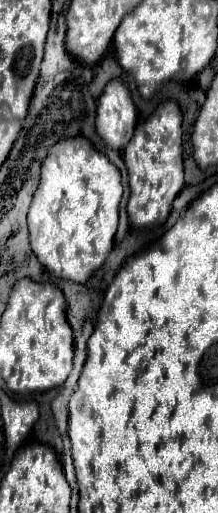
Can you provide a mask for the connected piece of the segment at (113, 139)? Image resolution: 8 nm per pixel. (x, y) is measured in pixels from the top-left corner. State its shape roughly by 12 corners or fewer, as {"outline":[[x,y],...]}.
{"outline":[[105,85],[95,129],[113,149],[123,149],[137,123],[129,87]]}

